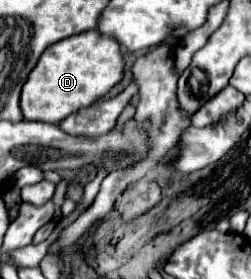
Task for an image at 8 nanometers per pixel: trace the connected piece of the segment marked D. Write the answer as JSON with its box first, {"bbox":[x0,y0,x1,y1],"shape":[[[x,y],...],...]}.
{"bbox":[20,29,124,123],"shape":[[[96,29],[66,37],[50,45],[42,53],[38,65],[28,75],[28,81],[24,83],[20,97],[24,119],[60,123],[70,113],[82,107],[90,107],[114,85],[118,85],[122,77],[124,77],[124,57],[114,39],[98,35]]]}

